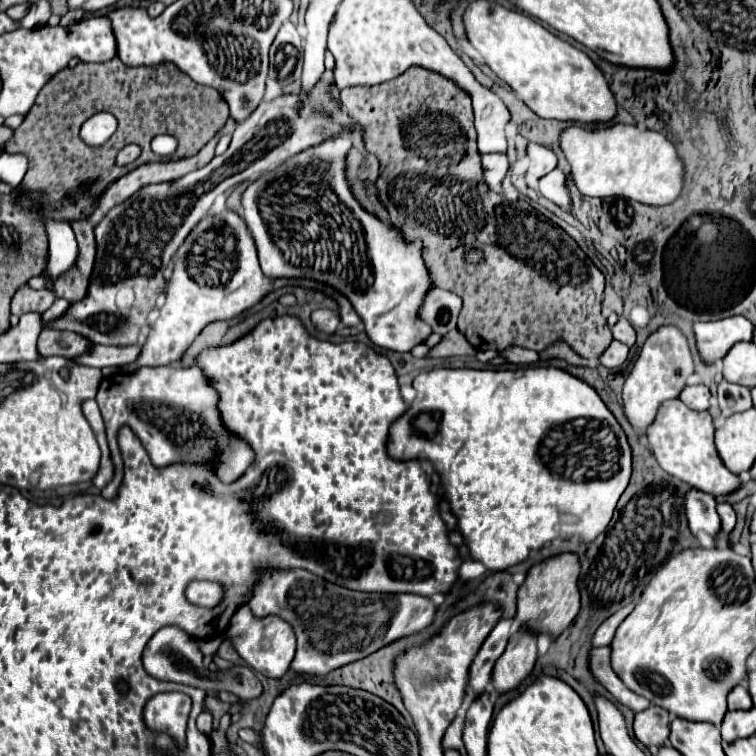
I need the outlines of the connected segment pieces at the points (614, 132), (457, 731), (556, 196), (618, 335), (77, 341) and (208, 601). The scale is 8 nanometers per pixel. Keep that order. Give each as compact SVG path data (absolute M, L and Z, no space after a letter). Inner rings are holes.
M609 123L603 127L569 125L559 133L559 145L571 165L571 179L583 195L627 197L627 199L635 199L647 205L667 205L667 203L673 203L681 193L683 163L677 157L675 145L657 131L641 129L637 125L623 125L623 123Z
M467 687L463 705L457 712L457 717L453 719L453 723L449 725L449 729L447 729L445 735L443 735L443 743L441 743L443 751L447 751L447 749L463 749L463 743L461 743L461 727L463 727L463 719L465 719L467 709L473 700L471 699L471 693L469 693L469 691L471 691L471 689Z
M559 167L539 179L539 193L543 197L547 197L549 201L561 205L561 207L563 205L567 205L567 207L571 205L567 187L565 187L565 173Z
M619 317L619 321L611 327L613 331L613 337L625 345L633 345L635 343L635 329L631 327L631 323L625 319L625 317Z
M43 329L39 335L39 341L37 341L37 349L43 357L59 355L59 357L72 359L87 353L91 349L91 341L85 339L83 335L77 335L77 333ZM67 347L75 347L75 349L68 349Z
M191 582L187 586L187 599L201 607L215 607L223 601L223 587L214 582Z

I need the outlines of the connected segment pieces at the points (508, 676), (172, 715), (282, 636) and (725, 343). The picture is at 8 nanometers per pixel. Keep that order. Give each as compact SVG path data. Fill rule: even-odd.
M517 629L507 643L505 653L493 667L495 695L509 693L521 685L531 673L537 659L537 637L525 629Z
M157 693L143 709L143 723L153 733L169 735L179 749L185 749L185 727L191 699L185 693Z
M241 605L235 615L231 617L229 629L225 637L233 643L237 653L251 665L255 671L263 673L265 677L283 677L289 671L289 663L295 655L295 635L291 625L279 617L255 617L247 605Z
M725 317L711 323L695 323L693 325L697 349L705 361L715 361L725 355L733 343L737 341L751 341L753 325L743 317Z

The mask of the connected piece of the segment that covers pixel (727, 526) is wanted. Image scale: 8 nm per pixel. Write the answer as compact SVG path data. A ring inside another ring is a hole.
M719 503L717 505L717 513L721 517L721 529L723 529L723 533L731 533L733 527L735 527L735 519L737 519L733 507L729 503Z

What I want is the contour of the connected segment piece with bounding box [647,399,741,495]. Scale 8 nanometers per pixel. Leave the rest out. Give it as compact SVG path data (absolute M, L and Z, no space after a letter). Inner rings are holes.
M679 399L661 403L655 421L647 427L647 439L657 463L671 475L683 479L695 489L711 495L727 495L741 485L741 479L731 475L719 459L713 445L713 421L709 411L691 411Z

